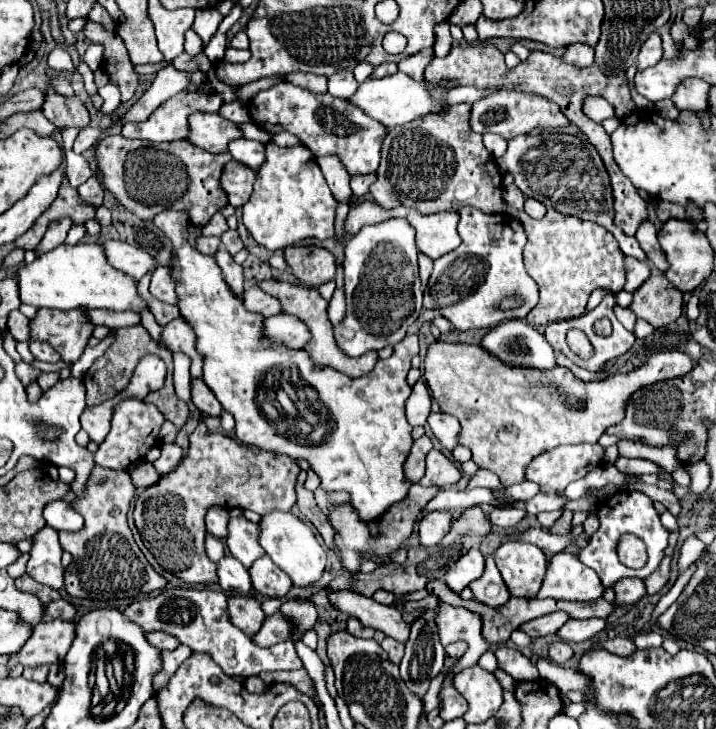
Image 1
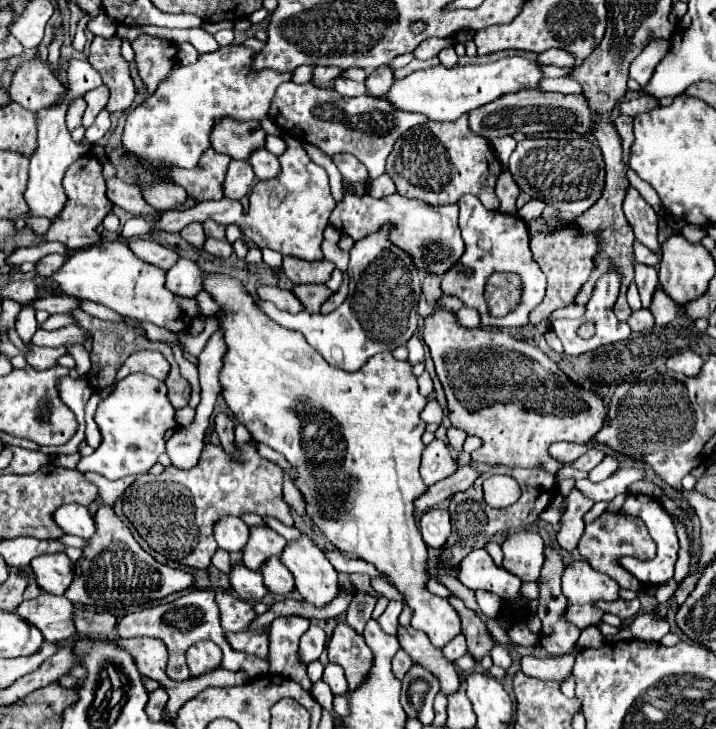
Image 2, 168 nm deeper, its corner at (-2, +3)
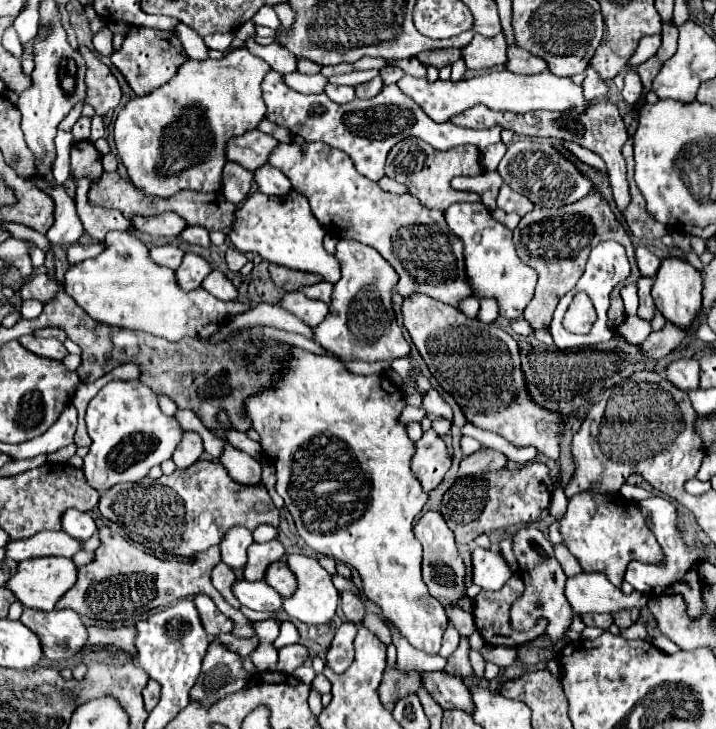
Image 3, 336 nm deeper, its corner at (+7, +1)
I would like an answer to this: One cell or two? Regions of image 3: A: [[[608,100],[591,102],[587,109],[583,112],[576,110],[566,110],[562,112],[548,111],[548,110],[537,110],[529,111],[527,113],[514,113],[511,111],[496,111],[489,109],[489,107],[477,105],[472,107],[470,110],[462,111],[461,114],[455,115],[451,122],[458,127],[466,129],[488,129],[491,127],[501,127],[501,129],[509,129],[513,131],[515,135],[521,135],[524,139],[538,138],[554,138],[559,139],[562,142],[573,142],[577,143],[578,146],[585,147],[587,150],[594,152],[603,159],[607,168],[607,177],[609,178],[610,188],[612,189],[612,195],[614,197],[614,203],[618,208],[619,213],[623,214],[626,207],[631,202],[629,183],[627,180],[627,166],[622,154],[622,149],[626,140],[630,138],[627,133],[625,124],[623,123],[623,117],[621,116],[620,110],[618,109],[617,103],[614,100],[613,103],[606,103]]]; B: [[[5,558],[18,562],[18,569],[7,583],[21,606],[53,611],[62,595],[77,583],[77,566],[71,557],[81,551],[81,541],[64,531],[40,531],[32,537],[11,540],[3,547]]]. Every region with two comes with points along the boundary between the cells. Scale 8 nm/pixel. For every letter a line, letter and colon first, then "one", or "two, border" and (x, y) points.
A: one
B: two, border (70, 558), (59, 555), (37, 556), (26, 558), (18, 563)

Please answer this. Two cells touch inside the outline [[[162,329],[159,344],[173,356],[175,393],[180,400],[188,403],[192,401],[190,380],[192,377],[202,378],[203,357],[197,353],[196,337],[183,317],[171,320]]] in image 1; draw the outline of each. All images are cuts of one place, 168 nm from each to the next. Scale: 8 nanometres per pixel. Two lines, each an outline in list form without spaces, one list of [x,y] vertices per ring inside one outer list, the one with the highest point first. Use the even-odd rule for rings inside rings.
[[[183,317],[171,320],[162,329],[159,338],[160,348],[171,354],[185,353],[185,356],[191,360],[190,377],[202,378],[203,357],[197,353],[193,329],[183,321]]]
[[[173,353],[174,371],[173,381],[174,390],[180,400],[185,403],[192,401],[191,389],[190,389],[190,363],[191,360],[185,353]]]

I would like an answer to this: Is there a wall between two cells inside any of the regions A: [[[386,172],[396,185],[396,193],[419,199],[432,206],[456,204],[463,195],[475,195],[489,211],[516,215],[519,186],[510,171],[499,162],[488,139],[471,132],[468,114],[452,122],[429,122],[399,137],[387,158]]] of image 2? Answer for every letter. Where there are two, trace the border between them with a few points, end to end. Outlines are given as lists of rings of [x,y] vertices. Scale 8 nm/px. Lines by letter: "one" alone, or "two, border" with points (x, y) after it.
A: two, border (505, 169), (498, 175), (495, 181), (495, 193), (499, 201), (498, 209)

